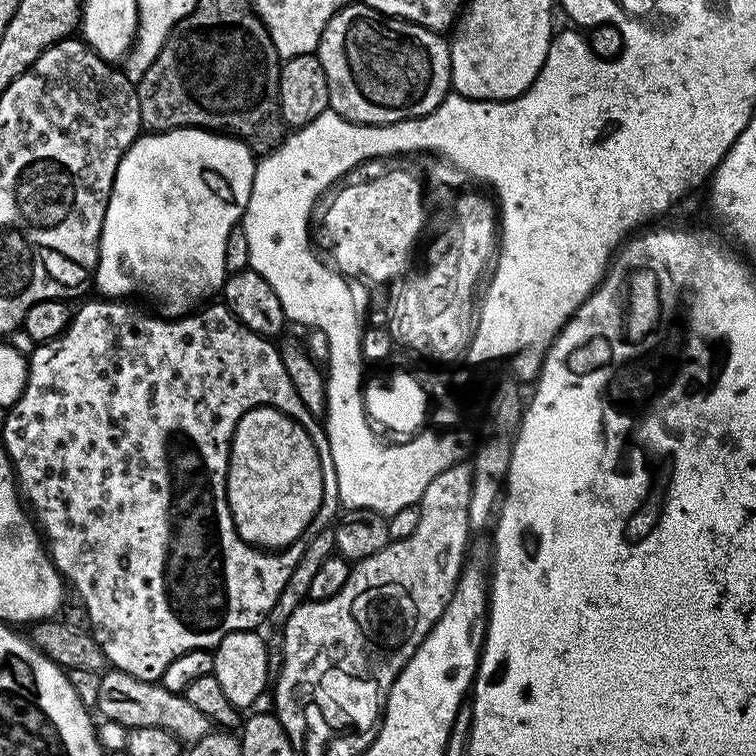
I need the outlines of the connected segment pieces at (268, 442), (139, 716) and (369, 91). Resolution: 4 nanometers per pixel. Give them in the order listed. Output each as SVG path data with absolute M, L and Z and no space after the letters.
M273 405L247 411L235 426L228 454L227 502L236 533L253 547L279 550L294 544L324 496L323 464L298 420Z
M108 670L101 675L98 686L97 713L101 712L108 720L121 724L124 730L133 728L161 728L181 742L195 742L207 736L210 722L202 710L190 706L179 692L166 690L164 685L151 680L139 680L125 672Z
M349 2L348 5L333 14L330 22L326 22L326 26L322 30L320 44L314 53L322 62L322 70L326 74L329 109L338 113L342 118L352 121L353 124L397 124L403 120L415 120L418 116L430 114L450 95L452 88L452 49L449 41L443 40L444 38L441 33L434 32L430 28L424 28L421 24L412 24L409 20L398 20L390 16L373 14L370 6L366 6L362 2Z

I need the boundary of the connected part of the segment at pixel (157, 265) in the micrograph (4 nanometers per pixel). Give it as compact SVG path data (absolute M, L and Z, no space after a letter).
M172 128L169 132L153 132L142 134L126 150L122 162L118 162L118 170L114 178L112 193L106 206L106 214L102 222L100 235L100 257L96 263L94 288L104 298L136 298L132 296L149 296L154 303L160 304L159 315L165 318L179 318L189 315L193 310L199 309L205 302L211 301L212 296L221 291L226 279L226 238L244 219L247 203L250 202L251 184L254 182L257 161L249 145L241 140L219 132L209 132L203 128Z

